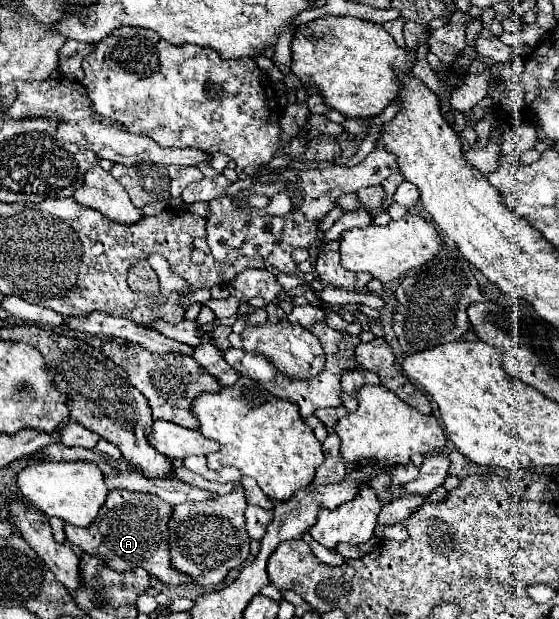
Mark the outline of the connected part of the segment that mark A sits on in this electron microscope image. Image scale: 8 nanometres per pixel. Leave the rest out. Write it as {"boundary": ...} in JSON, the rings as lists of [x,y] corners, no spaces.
{"boundary":[[[110,490],[104,506],[100,508],[96,520],[88,528],[64,526],[66,538],[82,548],[84,552],[102,558],[112,570],[126,572],[136,566],[144,568],[150,576],[158,578],[164,584],[186,584],[188,576],[176,572],[170,566],[168,552],[168,518],[172,506],[162,502],[154,494],[138,494],[128,490]]]}

